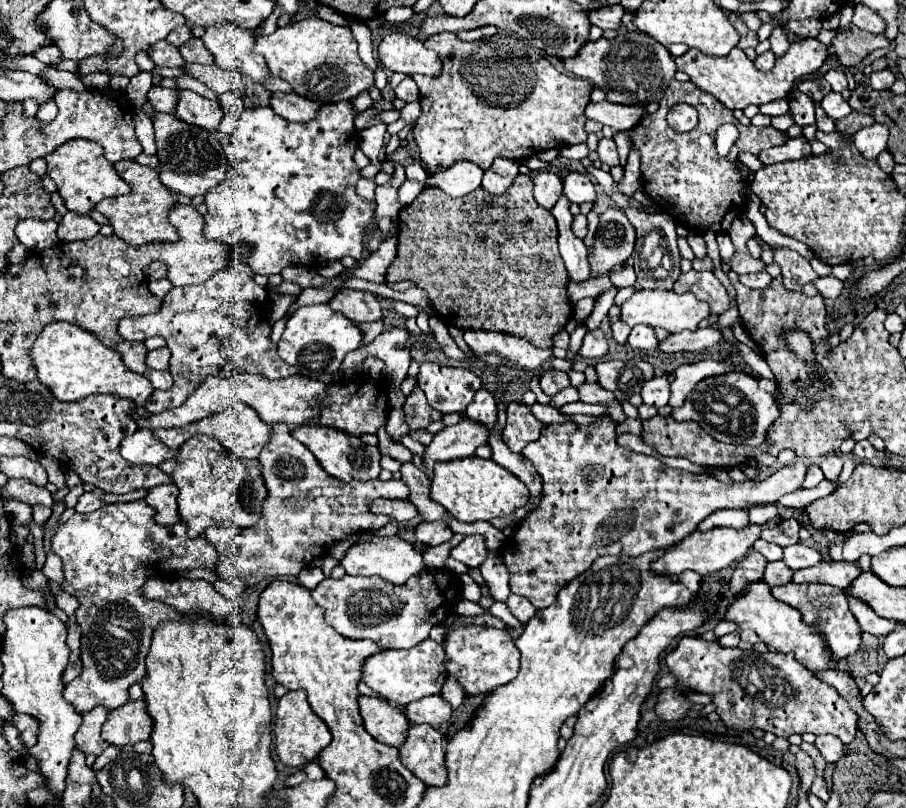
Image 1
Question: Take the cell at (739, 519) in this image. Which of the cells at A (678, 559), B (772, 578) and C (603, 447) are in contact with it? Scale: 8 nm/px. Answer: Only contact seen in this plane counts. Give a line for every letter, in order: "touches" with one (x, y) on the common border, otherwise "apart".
A: touches (723, 526)
B: apart
C: touches (717, 510)

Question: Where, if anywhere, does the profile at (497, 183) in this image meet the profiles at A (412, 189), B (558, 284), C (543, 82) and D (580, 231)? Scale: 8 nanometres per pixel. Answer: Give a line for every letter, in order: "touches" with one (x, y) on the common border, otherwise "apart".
A: apart
B: touches (504, 193)
C: touches (498, 159)
D: apart

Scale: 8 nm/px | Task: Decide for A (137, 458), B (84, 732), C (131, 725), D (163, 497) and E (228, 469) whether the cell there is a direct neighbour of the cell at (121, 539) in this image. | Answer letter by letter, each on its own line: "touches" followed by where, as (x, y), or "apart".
A: apart
B: touches (97, 707)
C: touches (120, 706)
D: touches (154, 516)
E: touches (187, 532)

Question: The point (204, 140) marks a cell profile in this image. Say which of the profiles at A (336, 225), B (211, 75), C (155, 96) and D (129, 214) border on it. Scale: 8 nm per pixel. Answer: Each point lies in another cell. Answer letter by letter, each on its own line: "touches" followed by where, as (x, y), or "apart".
A: touches (228, 177)
B: apart
C: touches (165, 113)
D: touches (164, 184)

